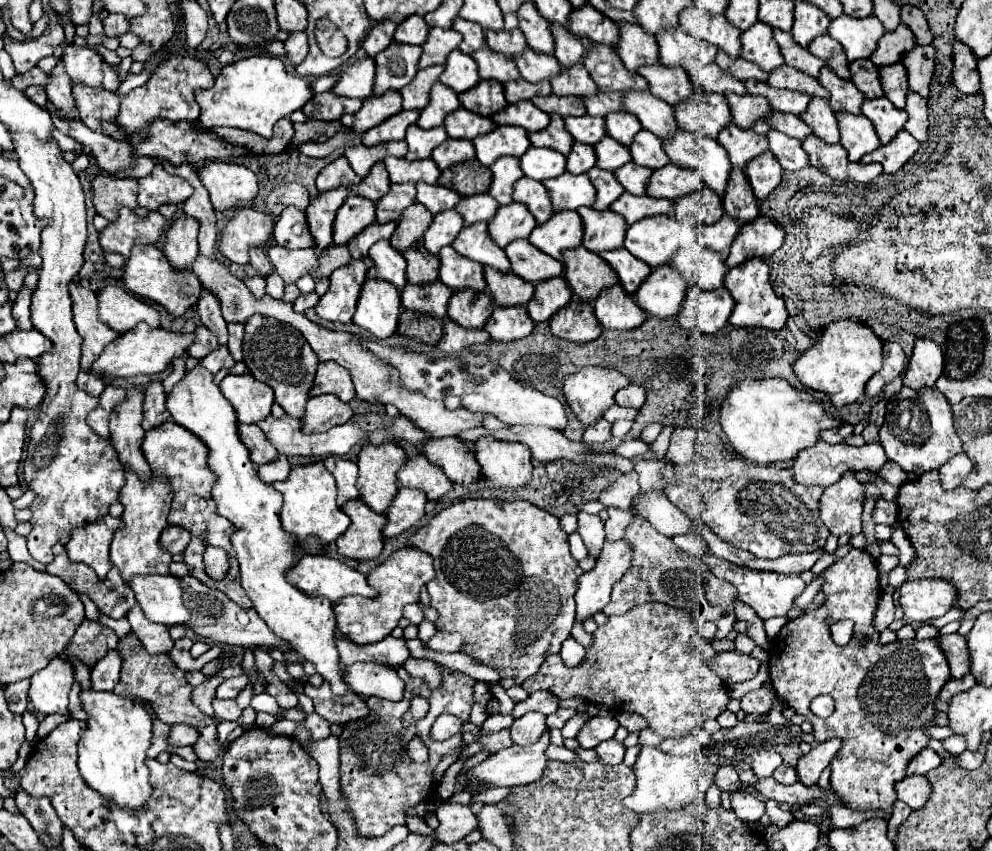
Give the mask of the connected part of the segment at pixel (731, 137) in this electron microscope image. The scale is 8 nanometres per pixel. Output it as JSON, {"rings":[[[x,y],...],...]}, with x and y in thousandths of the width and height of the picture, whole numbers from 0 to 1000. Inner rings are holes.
{"rings":[[[740,146],[726,153],[724,167],[732,174],[732,179],[736,183],[736,190],[742,197],[752,197],[752,193],[758,186],[762,186],[764,181],[774,176],[772,160],[766,160],[760,153],[742,150]]]}

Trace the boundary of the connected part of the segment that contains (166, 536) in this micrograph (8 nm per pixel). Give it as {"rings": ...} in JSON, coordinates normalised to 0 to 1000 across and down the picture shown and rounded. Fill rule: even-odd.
{"rings":[[[167,618],[163,630],[161,630],[161,639],[165,639],[165,644],[169,644],[169,649],[175,651],[183,651],[188,646],[192,637],[192,625],[179,618]]]}

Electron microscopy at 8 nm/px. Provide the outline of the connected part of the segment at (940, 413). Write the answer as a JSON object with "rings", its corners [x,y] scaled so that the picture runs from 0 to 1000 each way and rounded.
{"rings":[[[911,454],[901,468],[895,470],[893,491],[887,503],[887,522],[891,524],[893,536],[911,555],[925,557],[946,552],[954,541],[970,531],[968,515],[962,508],[958,475],[942,454],[927,456],[927,461]]]}

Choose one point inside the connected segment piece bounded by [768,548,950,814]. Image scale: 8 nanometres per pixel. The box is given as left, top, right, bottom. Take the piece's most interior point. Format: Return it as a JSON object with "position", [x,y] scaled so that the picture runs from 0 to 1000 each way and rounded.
{"position":[891,817]}

